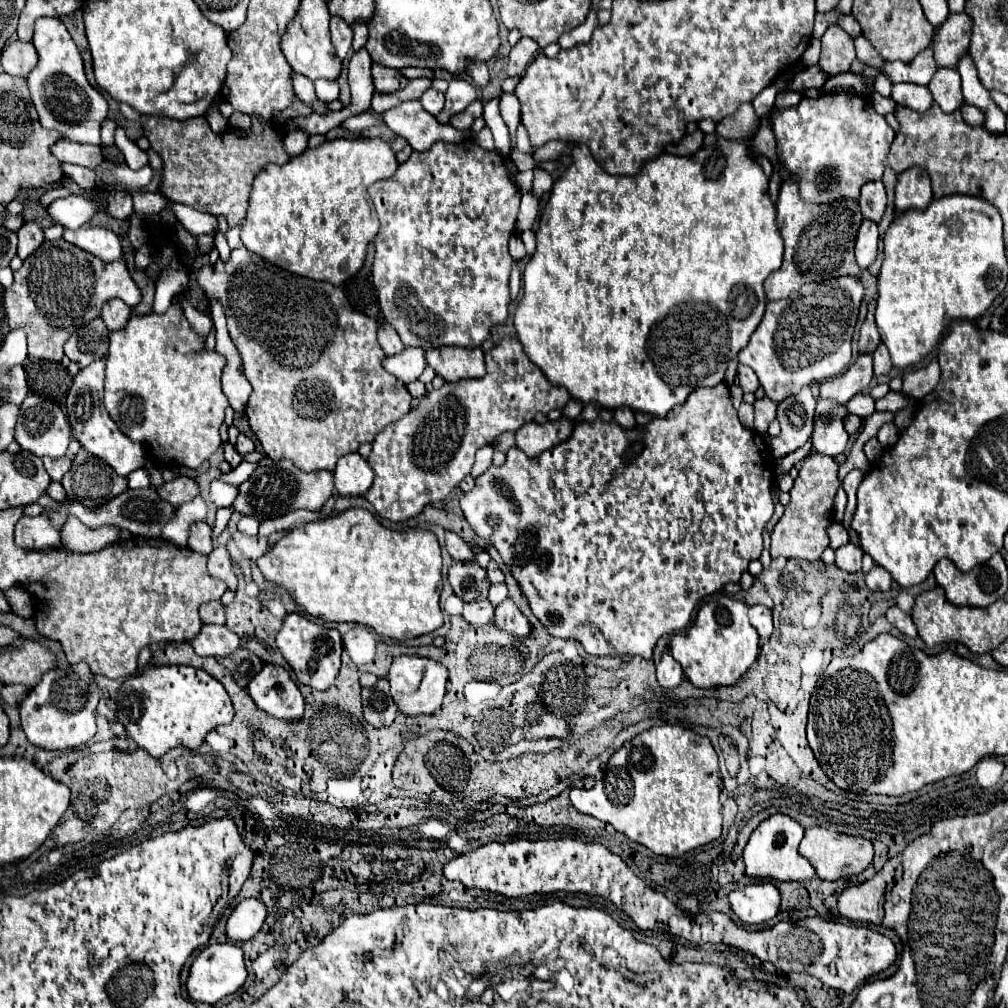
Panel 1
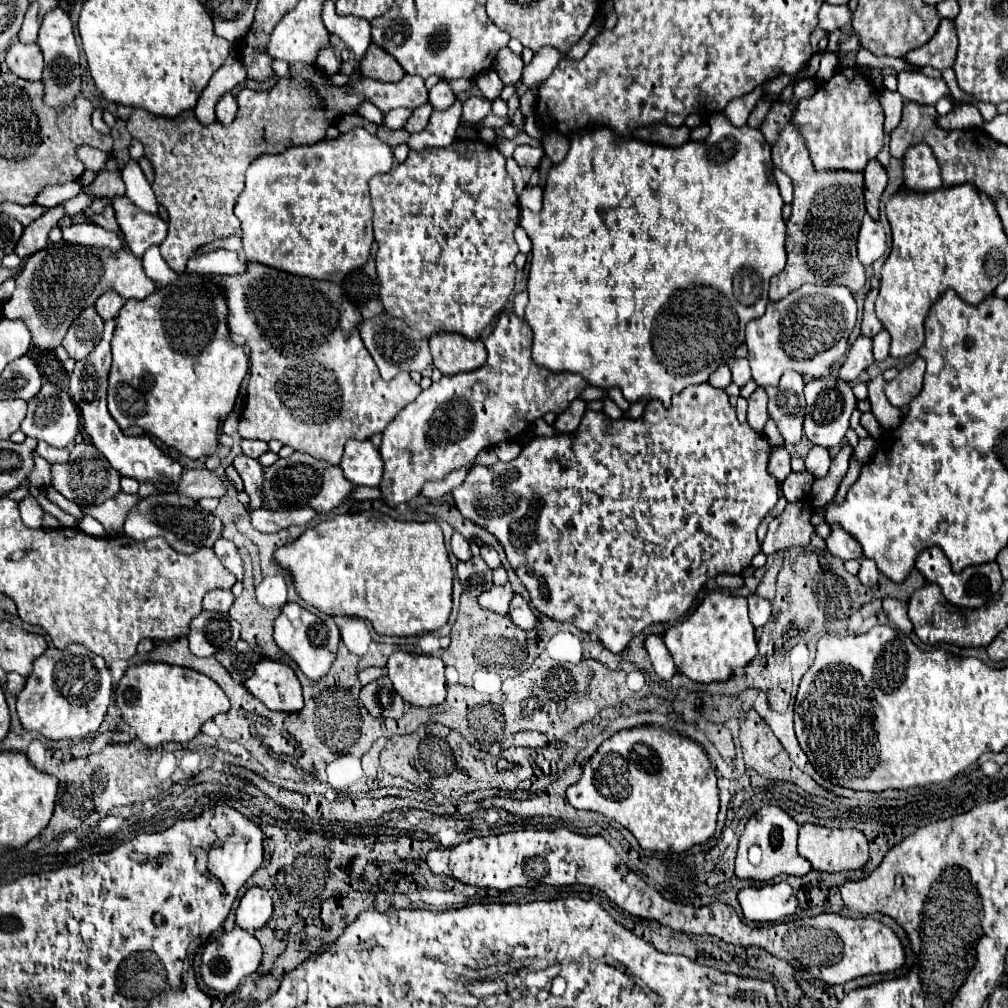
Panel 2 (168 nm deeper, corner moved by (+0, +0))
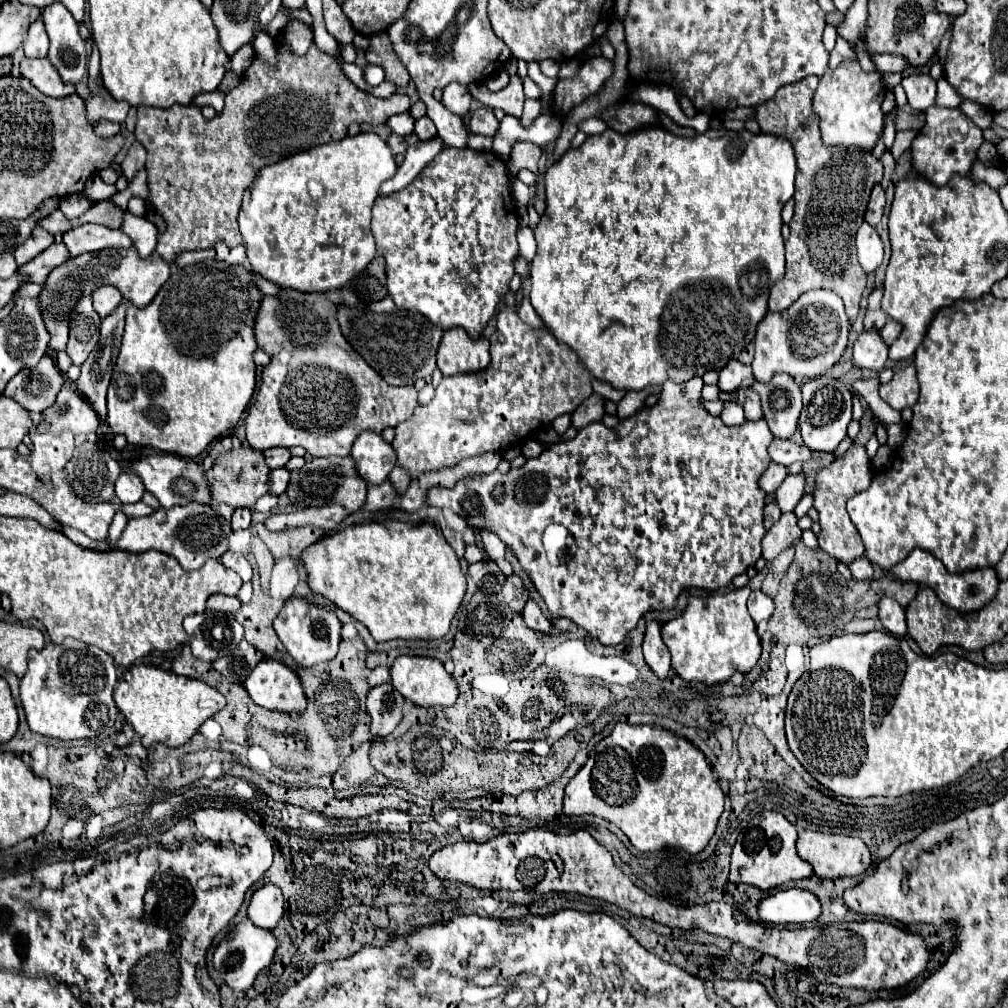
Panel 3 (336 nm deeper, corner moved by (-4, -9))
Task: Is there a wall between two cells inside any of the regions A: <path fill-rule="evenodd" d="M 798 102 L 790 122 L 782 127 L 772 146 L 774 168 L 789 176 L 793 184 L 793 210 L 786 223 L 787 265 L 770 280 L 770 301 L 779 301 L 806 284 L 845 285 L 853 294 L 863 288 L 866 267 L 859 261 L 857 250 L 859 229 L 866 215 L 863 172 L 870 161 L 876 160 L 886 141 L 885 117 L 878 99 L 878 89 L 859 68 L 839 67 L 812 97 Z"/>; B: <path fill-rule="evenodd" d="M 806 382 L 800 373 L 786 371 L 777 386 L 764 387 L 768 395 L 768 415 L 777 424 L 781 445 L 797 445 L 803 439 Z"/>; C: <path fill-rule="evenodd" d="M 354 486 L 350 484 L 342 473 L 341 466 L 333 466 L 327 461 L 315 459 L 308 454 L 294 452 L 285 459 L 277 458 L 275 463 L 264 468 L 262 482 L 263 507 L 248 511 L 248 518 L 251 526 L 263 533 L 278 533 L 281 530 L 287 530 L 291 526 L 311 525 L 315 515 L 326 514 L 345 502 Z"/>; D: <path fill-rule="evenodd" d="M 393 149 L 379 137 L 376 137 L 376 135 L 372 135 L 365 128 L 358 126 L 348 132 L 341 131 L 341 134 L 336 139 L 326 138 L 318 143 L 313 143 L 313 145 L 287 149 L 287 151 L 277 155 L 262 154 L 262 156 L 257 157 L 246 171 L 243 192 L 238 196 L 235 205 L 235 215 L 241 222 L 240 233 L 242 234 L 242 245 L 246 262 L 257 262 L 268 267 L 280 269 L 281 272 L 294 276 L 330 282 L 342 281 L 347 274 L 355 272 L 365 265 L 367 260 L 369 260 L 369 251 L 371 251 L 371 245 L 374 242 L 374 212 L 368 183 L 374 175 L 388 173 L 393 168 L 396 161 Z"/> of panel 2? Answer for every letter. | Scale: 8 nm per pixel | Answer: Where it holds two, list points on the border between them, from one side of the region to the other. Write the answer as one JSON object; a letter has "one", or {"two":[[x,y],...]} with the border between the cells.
{"A":{"two":[[789,122],[798,130],[807,149],[812,166],[817,171],[862,172]]},"B":"one","C":{"two":[[263,506],[272,510],[308,507],[316,513]]},"D":"one"}

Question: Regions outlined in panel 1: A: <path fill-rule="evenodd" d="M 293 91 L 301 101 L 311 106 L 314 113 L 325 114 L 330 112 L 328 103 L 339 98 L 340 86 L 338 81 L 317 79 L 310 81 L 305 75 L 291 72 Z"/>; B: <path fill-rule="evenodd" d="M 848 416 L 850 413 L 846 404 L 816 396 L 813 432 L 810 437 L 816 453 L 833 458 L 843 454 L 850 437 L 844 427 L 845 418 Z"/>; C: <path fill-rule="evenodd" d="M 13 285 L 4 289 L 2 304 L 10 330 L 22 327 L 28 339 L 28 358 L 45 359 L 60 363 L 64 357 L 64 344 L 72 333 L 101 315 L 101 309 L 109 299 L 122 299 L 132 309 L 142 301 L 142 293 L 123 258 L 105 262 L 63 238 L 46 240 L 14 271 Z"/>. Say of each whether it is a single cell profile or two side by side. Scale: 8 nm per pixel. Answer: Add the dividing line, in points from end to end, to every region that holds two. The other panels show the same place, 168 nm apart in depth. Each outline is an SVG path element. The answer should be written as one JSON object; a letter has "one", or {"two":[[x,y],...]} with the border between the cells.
{"A":{"two":[[314,82],[314,92],[326,104]]},"B":"one","C":"one"}

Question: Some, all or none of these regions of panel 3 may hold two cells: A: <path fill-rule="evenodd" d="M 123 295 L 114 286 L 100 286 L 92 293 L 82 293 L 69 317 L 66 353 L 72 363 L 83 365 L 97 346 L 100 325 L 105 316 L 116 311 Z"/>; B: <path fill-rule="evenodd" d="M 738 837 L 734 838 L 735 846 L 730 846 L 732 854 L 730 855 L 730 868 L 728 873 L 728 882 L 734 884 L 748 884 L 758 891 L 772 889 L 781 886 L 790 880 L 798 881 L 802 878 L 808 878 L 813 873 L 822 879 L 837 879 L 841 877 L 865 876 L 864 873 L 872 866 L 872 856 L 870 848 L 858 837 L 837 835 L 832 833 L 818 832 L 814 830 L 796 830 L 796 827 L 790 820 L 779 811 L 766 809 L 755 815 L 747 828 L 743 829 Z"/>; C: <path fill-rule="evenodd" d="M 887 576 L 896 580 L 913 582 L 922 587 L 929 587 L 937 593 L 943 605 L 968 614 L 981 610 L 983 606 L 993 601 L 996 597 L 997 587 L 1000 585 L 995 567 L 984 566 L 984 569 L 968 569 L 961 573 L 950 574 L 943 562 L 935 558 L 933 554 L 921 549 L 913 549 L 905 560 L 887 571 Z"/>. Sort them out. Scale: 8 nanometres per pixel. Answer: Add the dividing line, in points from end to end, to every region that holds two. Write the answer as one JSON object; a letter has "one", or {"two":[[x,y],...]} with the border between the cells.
{"A":{"two":[[90,293],[91,305],[101,319]]},"B":{"two":[[798,831],[795,841],[797,854],[812,867],[814,872]]},"C":"one"}

